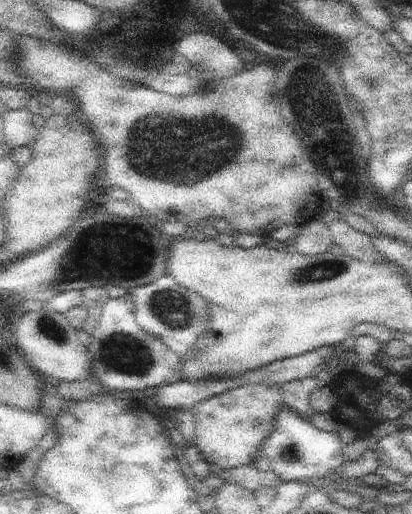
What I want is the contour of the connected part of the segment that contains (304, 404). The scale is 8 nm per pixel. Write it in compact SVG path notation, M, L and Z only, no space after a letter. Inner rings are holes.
M312 376L293 380L292 382L281 384L279 387L282 389L284 403L287 403L298 414L309 418L311 415L319 415L320 413L311 405L311 398L313 392L322 385L323 383L318 376Z

